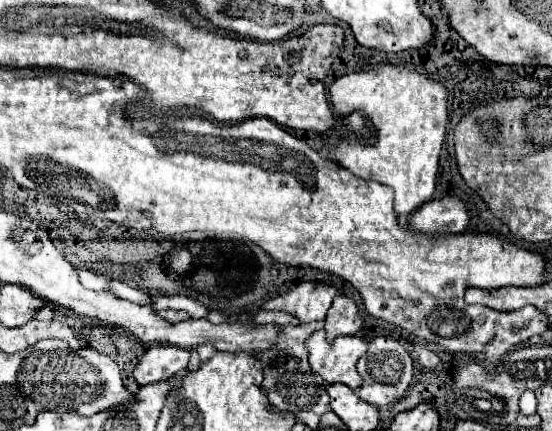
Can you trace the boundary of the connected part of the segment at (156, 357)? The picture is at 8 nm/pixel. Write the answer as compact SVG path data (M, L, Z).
M174 345L150 347L138 361L134 369L134 379L138 385L166 381L188 367L190 351Z

